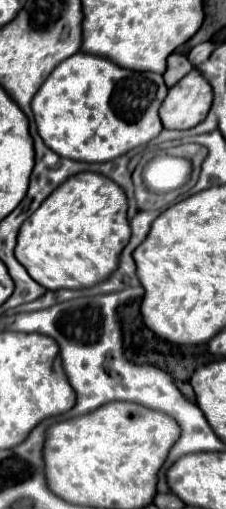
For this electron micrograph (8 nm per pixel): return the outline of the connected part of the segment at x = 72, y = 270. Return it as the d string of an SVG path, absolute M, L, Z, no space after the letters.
M96 172L74 174L22 224L16 260L46 290L90 288L116 270L120 252L132 236L126 210L126 194L116 182Z

